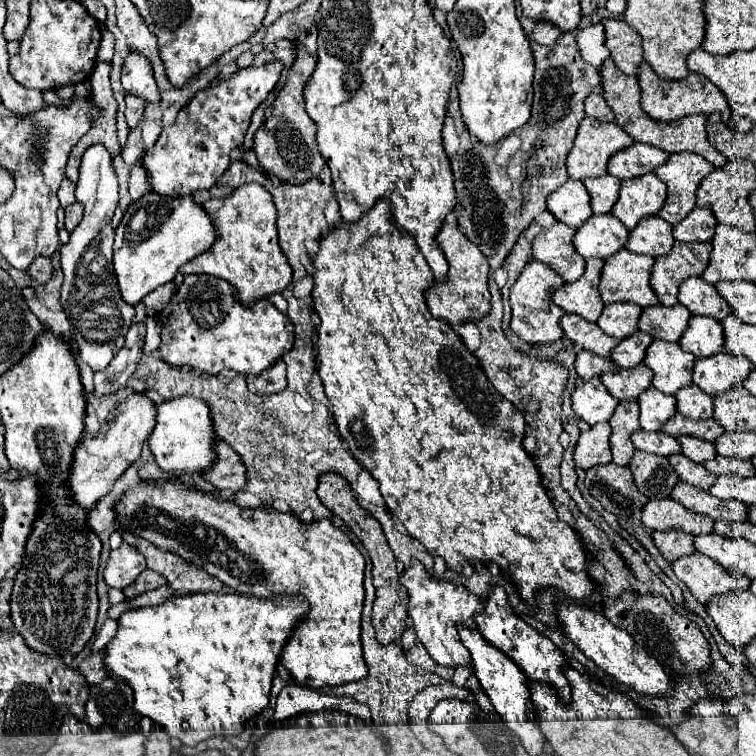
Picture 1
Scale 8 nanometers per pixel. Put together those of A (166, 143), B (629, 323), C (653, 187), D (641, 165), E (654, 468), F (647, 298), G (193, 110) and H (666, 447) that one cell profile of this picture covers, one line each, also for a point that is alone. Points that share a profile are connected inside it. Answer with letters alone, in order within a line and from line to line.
A G
B
C
D
E
F
H

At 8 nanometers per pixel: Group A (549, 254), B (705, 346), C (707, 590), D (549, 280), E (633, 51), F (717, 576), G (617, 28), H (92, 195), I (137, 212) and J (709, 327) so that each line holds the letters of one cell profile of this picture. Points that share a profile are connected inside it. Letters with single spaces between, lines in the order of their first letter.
A
B J
C F
D
E G
H
I

